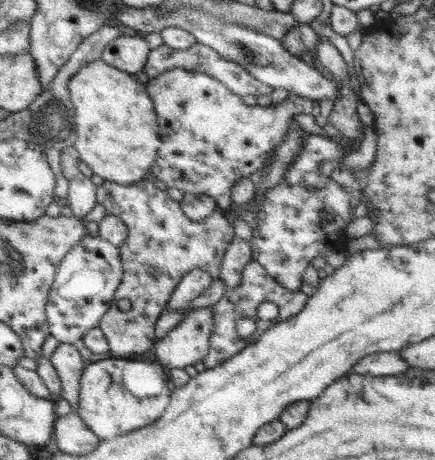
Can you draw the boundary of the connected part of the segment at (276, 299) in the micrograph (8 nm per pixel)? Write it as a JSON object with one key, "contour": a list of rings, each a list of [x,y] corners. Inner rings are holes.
{"contour":[[[253,259],[245,266],[241,286],[227,291],[227,294],[214,305],[216,327],[211,337],[211,349],[209,354],[201,362],[201,367],[213,369],[214,367],[220,366],[225,361],[231,360],[235,355],[241,354],[241,351],[244,351],[247,346],[257,343],[258,339],[276,323],[281,323],[301,313],[303,308],[307,305],[308,298],[308,295],[303,291],[293,292],[285,288],[285,285],[273,279],[265,270],[265,267],[257,260]],[[265,301],[270,301],[278,307],[279,314],[275,319],[261,320],[257,318],[257,307],[259,307],[261,303],[265,303]],[[245,317],[255,319],[257,322],[257,331],[255,335],[253,335],[253,339],[243,339],[237,335],[237,322],[239,319],[245,319]]]}

